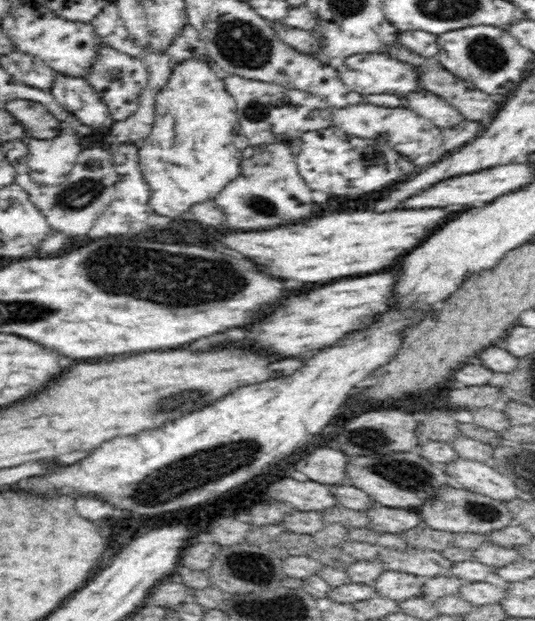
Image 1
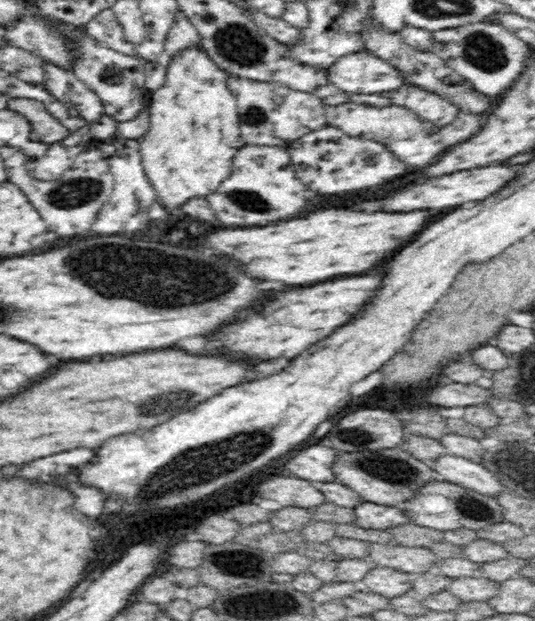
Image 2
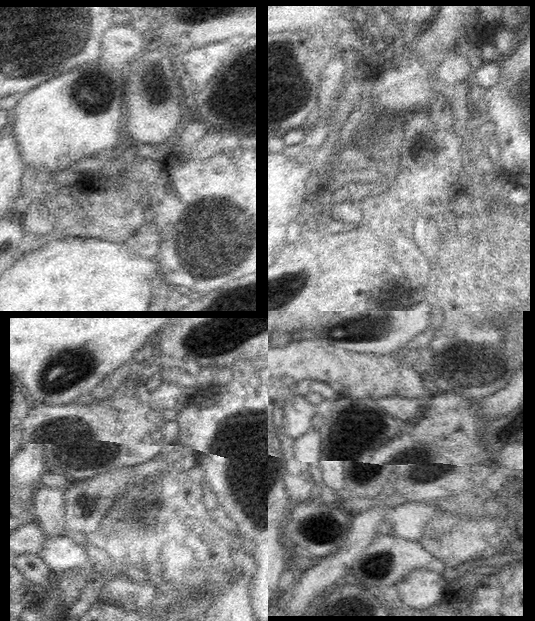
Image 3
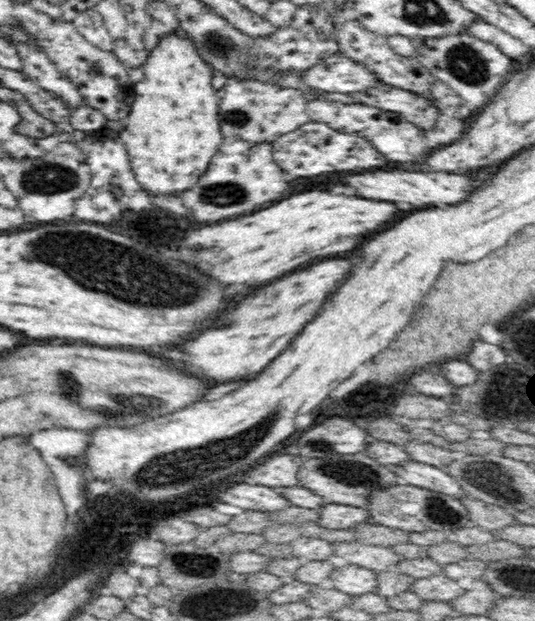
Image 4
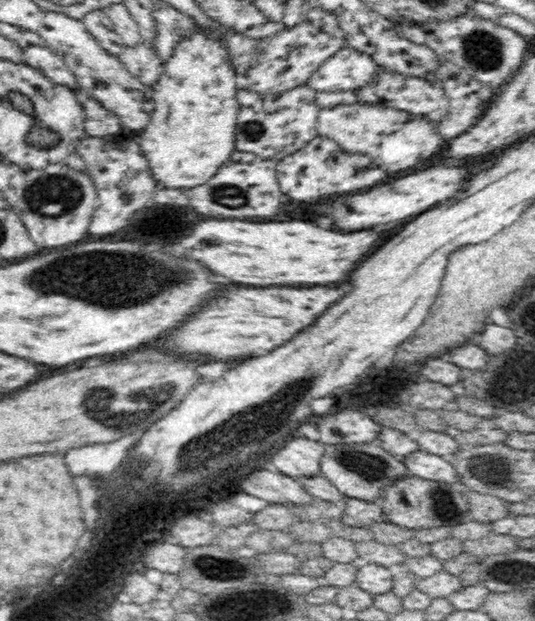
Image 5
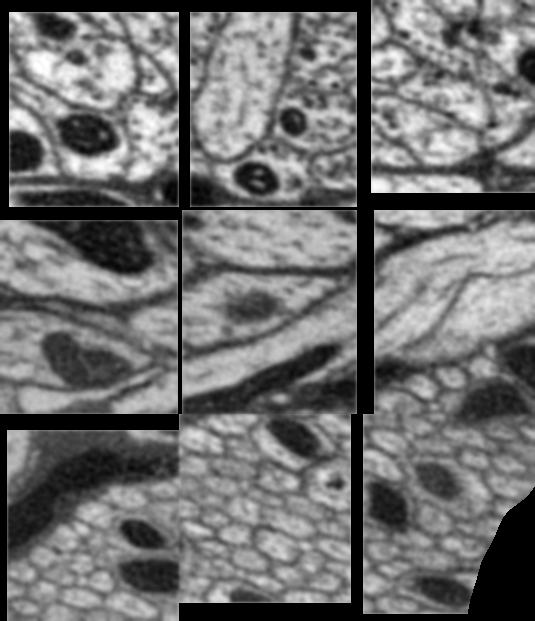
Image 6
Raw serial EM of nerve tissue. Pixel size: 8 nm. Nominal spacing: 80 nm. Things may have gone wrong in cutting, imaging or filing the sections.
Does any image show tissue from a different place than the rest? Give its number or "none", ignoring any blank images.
3

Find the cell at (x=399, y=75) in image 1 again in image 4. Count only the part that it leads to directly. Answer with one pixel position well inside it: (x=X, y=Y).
(x=339, y=75)

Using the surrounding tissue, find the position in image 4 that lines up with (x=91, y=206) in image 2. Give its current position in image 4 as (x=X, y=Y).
(x=72, y=195)

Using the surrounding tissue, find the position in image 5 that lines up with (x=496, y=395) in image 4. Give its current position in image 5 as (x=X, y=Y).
(x=516, y=382)

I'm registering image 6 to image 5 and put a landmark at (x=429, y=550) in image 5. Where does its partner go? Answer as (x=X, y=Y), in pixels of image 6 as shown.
(x=372, y=552)

